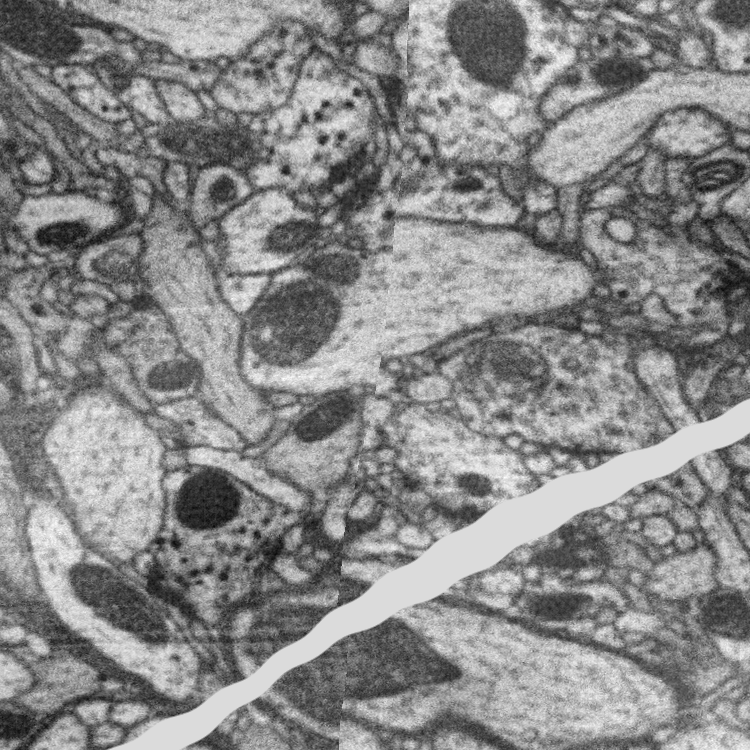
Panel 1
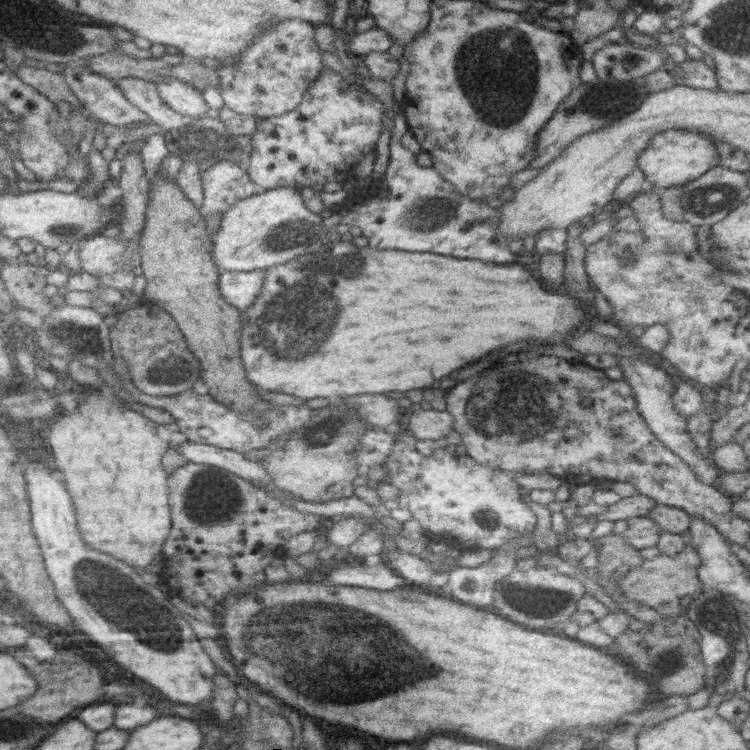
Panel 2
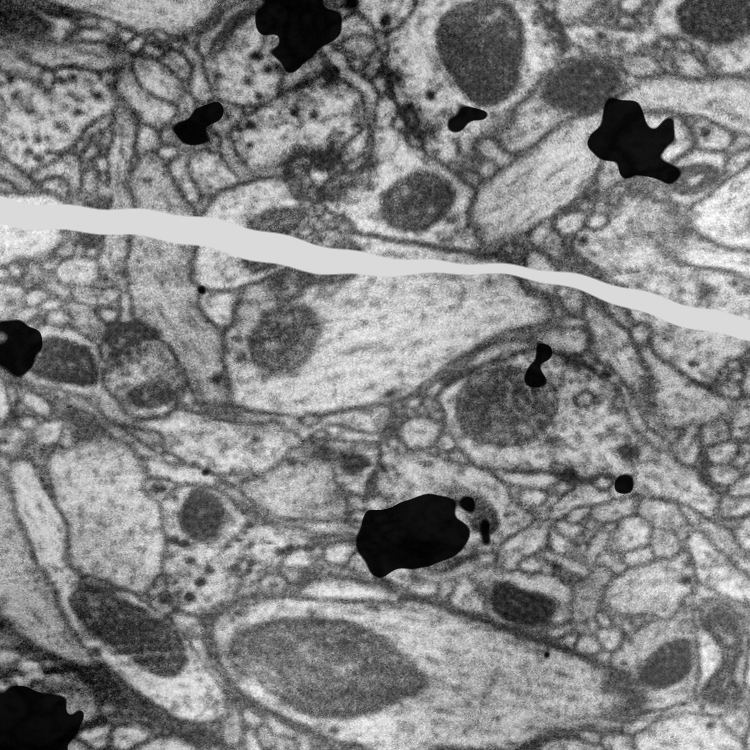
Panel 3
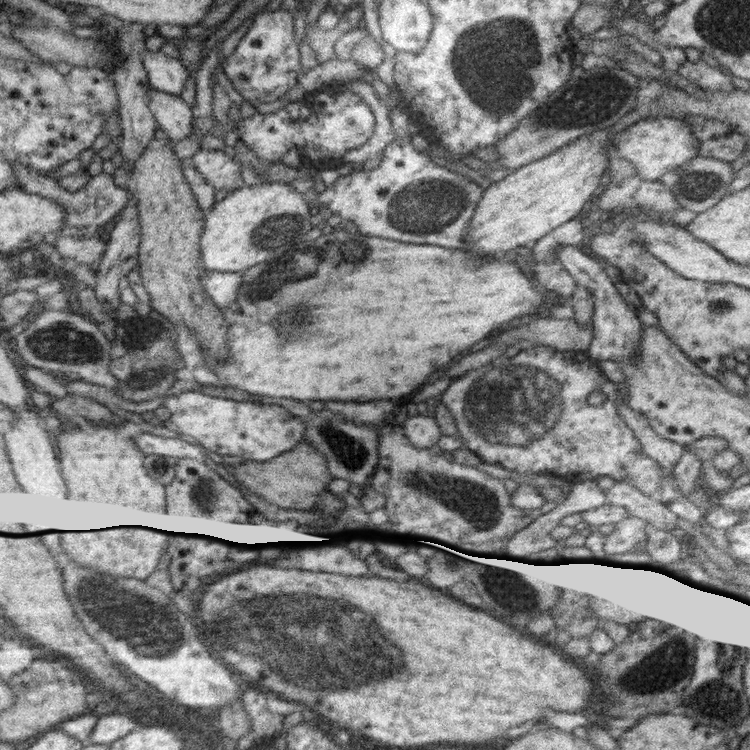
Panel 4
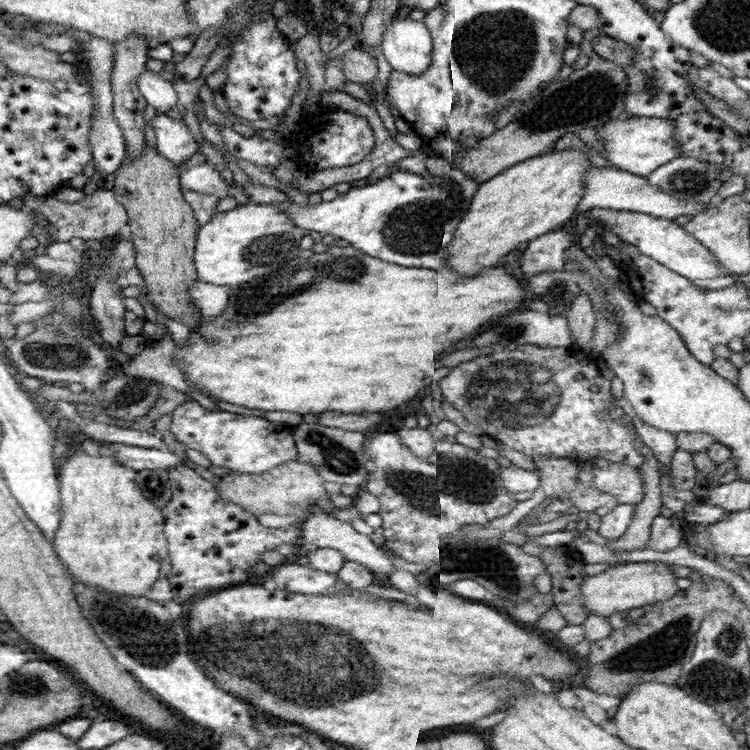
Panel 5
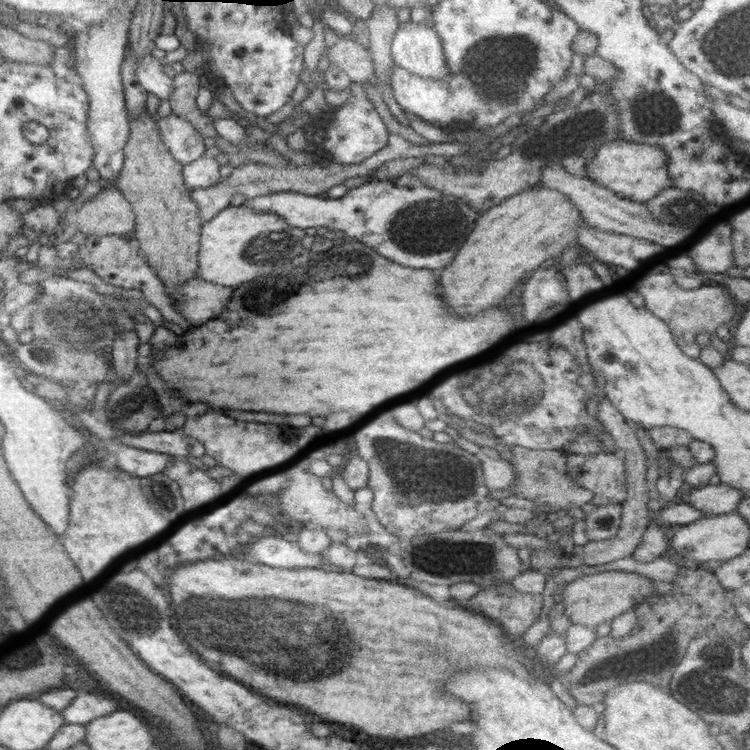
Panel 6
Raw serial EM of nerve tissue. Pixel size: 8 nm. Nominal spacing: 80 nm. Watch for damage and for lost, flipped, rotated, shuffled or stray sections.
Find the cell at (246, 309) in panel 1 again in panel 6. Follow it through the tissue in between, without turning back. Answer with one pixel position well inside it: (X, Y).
(197, 301)

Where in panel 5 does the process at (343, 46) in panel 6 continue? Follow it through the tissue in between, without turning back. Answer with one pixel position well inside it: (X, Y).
(359, 66)

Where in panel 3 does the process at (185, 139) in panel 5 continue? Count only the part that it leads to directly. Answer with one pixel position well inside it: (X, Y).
(154, 111)

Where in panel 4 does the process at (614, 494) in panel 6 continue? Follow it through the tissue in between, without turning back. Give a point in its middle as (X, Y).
(623, 494)

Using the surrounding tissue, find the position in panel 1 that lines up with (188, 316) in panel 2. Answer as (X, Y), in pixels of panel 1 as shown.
(182, 322)

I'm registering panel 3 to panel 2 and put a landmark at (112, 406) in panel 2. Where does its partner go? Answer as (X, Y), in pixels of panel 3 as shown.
(105, 429)

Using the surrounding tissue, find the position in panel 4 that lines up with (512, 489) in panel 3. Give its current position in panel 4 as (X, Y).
(516, 492)

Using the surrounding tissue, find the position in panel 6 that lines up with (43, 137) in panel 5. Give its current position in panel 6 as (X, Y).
(49, 133)

